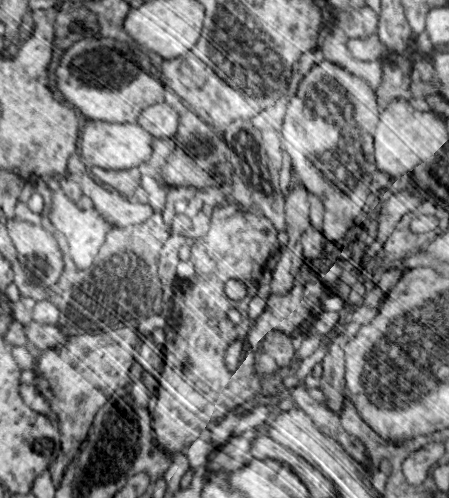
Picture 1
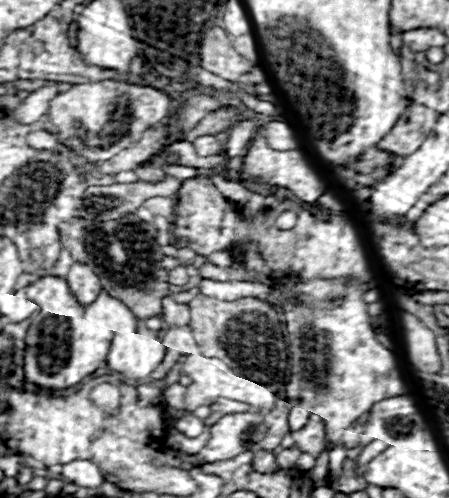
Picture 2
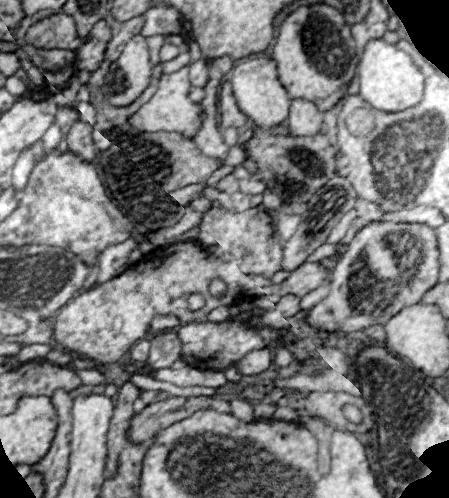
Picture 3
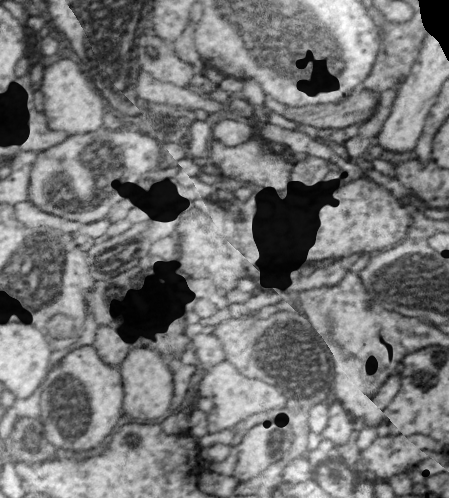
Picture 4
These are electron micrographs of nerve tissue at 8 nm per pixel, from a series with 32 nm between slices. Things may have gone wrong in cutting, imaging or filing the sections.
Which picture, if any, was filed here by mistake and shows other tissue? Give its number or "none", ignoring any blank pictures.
none

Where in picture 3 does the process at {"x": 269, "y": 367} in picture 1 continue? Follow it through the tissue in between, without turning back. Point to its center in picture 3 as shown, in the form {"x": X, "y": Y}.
{"x": 138, "y": 352}

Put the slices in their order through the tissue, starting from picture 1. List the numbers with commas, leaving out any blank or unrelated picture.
1, 3, 4, 2

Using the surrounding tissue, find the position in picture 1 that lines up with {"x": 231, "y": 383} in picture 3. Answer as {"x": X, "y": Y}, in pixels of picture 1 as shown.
{"x": 336, "y": 309}

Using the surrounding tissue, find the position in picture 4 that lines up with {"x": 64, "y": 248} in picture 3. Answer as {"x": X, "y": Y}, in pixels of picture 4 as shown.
{"x": 372, "y": 301}

